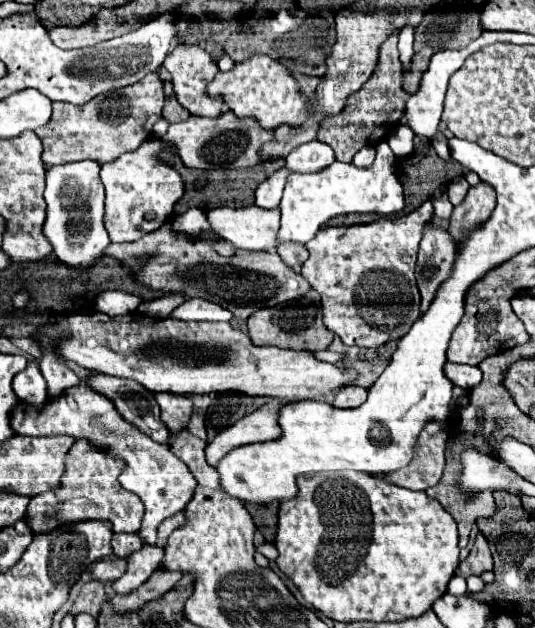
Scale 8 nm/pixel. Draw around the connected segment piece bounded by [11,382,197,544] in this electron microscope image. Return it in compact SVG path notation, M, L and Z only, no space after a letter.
M85 382L73 386L73 390L65 390L65 394L57 398L57 402L47 402L39 412L33 406L25 406L23 402L19 402L11 414L11 426L13 432L21 436L65 434L73 440L87 440L101 452L123 460L125 468L119 474L119 482L125 490L137 494L145 504L145 516L137 534L147 544L155 544L157 526L165 518L181 512L193 496L193 488L197 482L189 468L169 450L169 446L153 442L153 438L137 430L137 426L127 422L117 412L117 408L113 408L113 402L109 402L109 398L95 392Z

